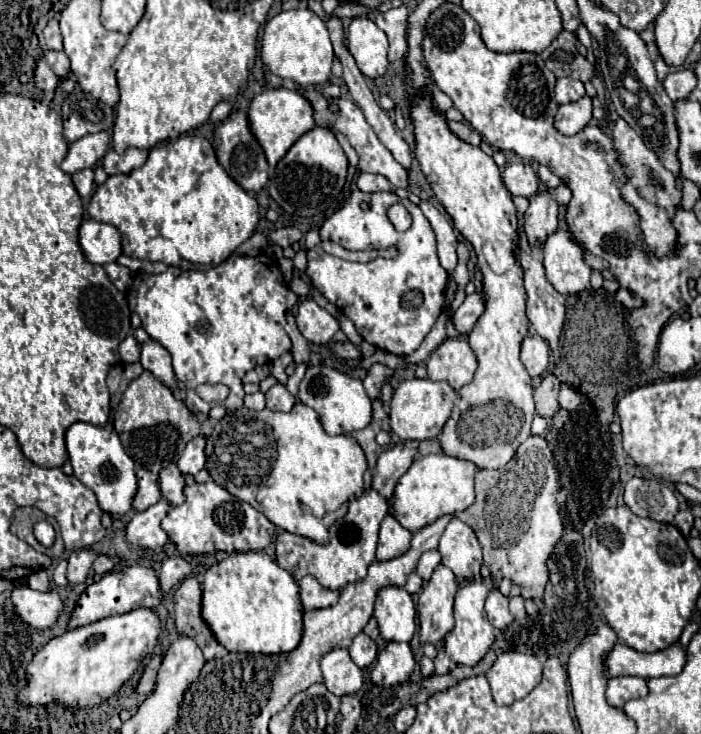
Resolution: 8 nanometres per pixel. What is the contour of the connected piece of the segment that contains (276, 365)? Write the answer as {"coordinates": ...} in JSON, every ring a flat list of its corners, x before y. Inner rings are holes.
{"coordinates":[[285,354,279,360,274,360,269,364,270,374,277,378,277,382,281,384,287,383,288,376,285,369,289,364,291,364,291,354]]}

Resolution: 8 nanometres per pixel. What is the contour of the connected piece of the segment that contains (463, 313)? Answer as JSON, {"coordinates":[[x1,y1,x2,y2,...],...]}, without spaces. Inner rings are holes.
{"coordinates":[[473,292,465,298,465,302,457,308,453,324,459,334,469,334,479,320,479,316,485,312,485,296,481,292]]}

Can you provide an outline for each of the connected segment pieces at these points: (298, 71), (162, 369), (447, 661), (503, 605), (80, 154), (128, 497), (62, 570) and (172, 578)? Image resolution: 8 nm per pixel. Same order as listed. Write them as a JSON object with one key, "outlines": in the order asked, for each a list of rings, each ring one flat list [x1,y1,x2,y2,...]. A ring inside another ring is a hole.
{"outlines":[[[309,8,279,12,265,24,261,40,261,60,279,78,293,80,301,86,325,84,331,76,333,46,323,20]],[[155,340,145,342,141,346,141,364,157,380,161,380,167,388,171,388,173,392,177,390,177,378,175,378,175,372,173,372,171,354,161,344,157,344]],[[439,648,439,656,437,656,437,660,435,660,435,674,447,674,447,672,451,672,453,668,455,668,453,660,445,654,443,648]],[[497,588,491,590,491,594,489,594,487,602,485,602,485,612,487,612,489,622,497,630,505,630,513,622,513,614,509,612,507,604,509,604,509,600]],[[107,132,87,134,75,142,69,144,69,152,65,160,61,162,61,170,67,174,75,174,83,168,93,168,107,152,109,136]],[[75,422,65,432,65,444,67,444,69,462,73,466,73,476,89,490,93,490,93,494,97,496,99,508,113,516,127,514,133,506,137,478,135,478,135,464,123,452,117,432,103,426,87,424,87,422]],[[63,559,57,563,57,569,53,571,53,581,58,586,68,585,68,580,66,577,67,560]],[[169,558,163,562,163,568,159,572,159,588,161,594,167,594,173,586,177,586,183,578,187,578,193,572,191,564,183,558]]]}

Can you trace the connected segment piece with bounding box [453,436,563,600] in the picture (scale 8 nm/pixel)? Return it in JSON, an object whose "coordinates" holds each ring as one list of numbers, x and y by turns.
{"coordinates":[[529,436,507,466,475,474,475,502,467,510,453,514,473,528,483,548,483,564,491,570,491,576,495,580,509,578,513,584,519,584,521,596,533,600,543,596,549,580,545,562,563,532,559,504,555,502,557,490,555,460,547,440]]}

